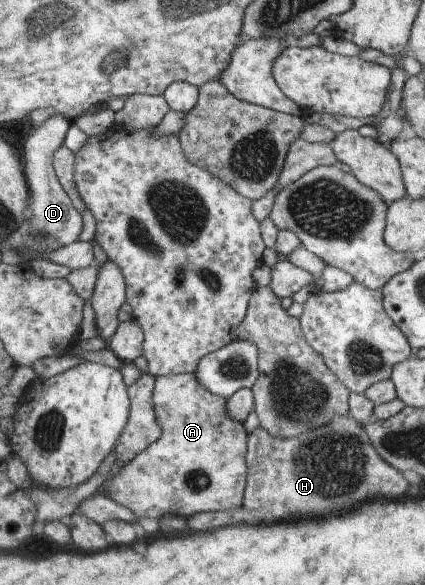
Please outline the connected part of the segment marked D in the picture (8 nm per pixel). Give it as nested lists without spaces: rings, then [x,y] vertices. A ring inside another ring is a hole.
[[[55,113],[44,125],[35,128],[30,139],[24,145],[25,155],[22,159],[32,200],[31,206],[26,210],[22,227],[26,229],[25,232],[28,233],[28,236],[33,236],[38,232],[50,234],[66,246],[80,239],[84,230],[82,227],[84,221],[82,221],[81,211],[75,207],[73,200],[57,177],[53,158],[56,151],[64,146],[66,133],[73,124],[73,121],[70,121],[63,114]]]

